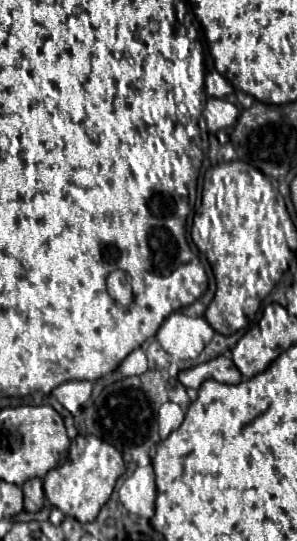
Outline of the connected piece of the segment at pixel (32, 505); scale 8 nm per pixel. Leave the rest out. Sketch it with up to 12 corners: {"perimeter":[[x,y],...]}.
{"perimeter":[[28,480],[24,490],[24,508],[42,510],[46,500],[42,480]]}

